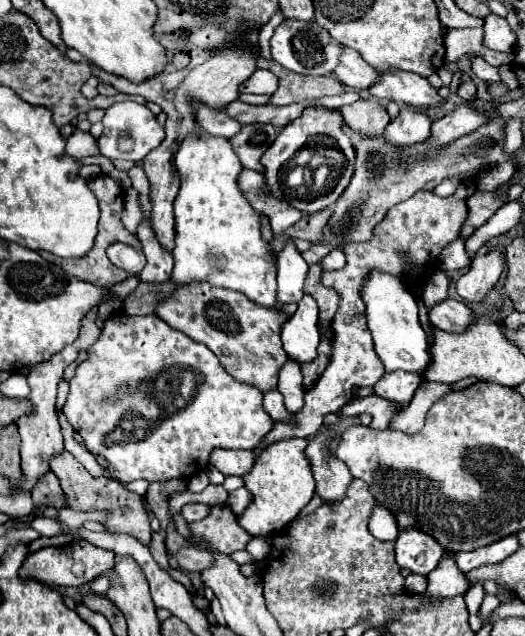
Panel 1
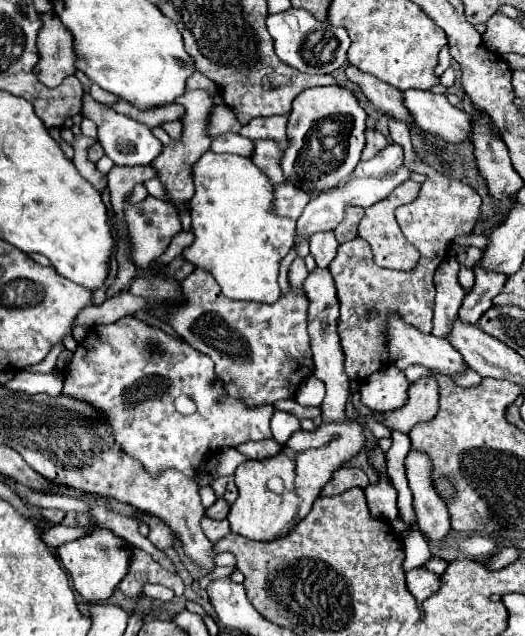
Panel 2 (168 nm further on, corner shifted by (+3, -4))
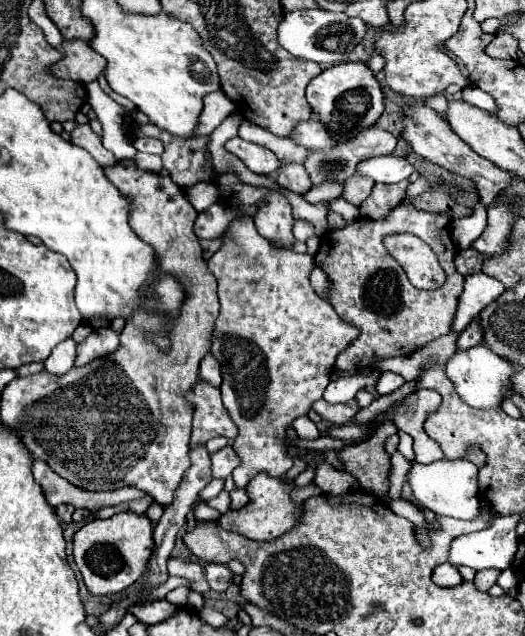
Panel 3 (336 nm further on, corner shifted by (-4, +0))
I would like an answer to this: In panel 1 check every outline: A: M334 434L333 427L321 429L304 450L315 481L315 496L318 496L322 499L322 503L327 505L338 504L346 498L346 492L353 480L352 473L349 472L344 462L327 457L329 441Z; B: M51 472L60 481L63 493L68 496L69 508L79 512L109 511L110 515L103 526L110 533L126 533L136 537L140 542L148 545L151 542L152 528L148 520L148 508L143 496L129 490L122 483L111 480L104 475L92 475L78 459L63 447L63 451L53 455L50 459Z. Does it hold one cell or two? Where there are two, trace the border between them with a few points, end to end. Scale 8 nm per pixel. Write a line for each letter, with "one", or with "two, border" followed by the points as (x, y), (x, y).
A: one
B: one

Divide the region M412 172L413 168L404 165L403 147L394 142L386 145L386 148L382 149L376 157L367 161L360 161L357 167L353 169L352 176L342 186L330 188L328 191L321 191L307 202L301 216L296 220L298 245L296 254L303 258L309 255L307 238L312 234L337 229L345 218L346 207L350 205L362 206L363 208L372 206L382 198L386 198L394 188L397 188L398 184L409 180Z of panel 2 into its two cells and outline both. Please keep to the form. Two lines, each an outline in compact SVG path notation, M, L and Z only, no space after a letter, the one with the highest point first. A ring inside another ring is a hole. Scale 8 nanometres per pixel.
M391 142L376 157L367 161L360 161L357 167L353 169L352 176L348 181L368 177L388 177L397 172L401 165L404 165L403 147Z
M401 165L401 167L394 172L393 175L388 177L368 177L361 179L353 179L344 182L340 187L334 187L328 189L328 191L321 191L313 199L310 199L305 205L305 209L299 219L296 220L296 237L297 237L297 252L299 257L307 257L309 255L309 246L307 243L307 238L316 232L326 232L327 230L337 229L343 222L346 215L346 207L350 205L362 206L367 208L379 202L382 198L386 198L388 194L391 193L394 188L397 188L398 184L404 183L409 180L413 172L413 168Z

